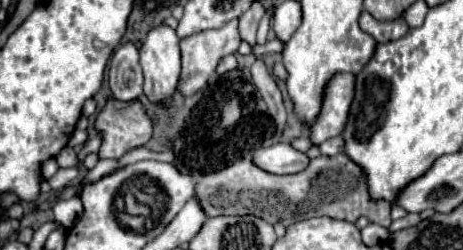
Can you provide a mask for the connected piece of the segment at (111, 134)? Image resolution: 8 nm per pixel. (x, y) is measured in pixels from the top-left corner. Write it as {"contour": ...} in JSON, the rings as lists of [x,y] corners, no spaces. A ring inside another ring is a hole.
{"contour":[[[111,100],[107,102],[105,110],[99,114],[95,126],[103,136],[103,144],[99,150],[99,158],[121,158],[125,152],[143,146],[149,138],[151,138],[151,118],[145,114],[141,102],[133,100],[133,102],[119,102],[119,100]]]}

